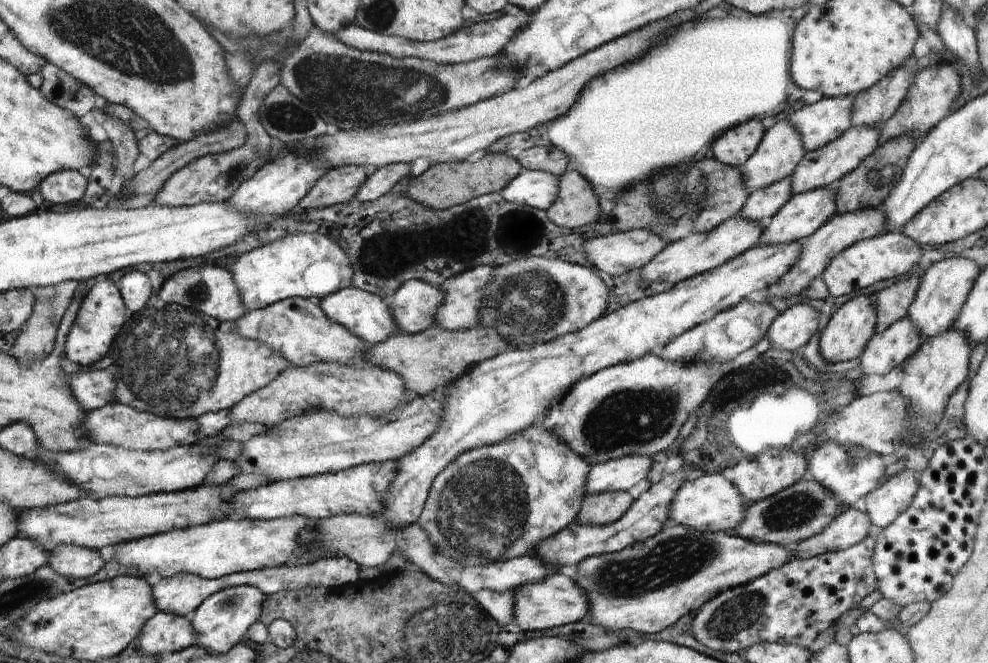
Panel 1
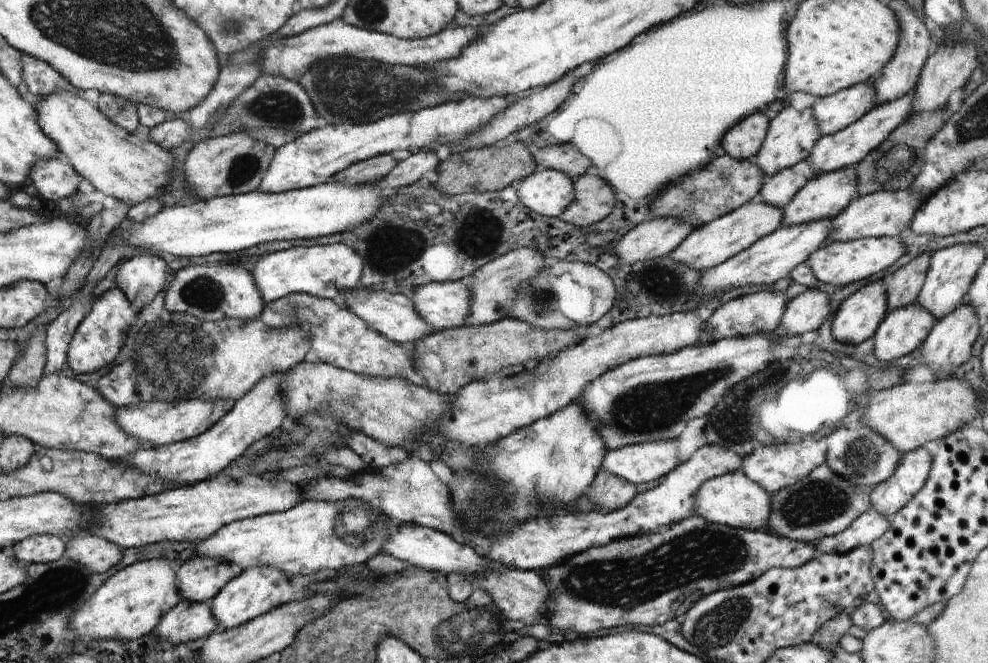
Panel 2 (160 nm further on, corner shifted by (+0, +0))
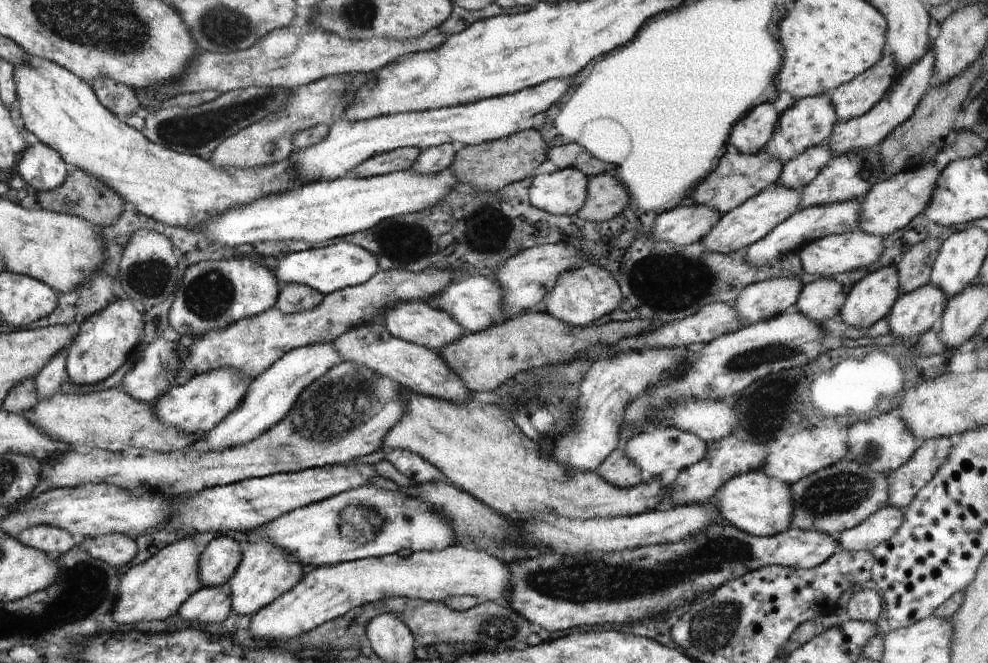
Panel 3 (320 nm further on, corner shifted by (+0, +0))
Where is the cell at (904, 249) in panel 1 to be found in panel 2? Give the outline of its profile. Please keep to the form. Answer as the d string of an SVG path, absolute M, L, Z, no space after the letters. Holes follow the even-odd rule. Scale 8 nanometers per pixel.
M899 235L894 237L865 237L846 242L827 242L818 248L807 264L810 266L816 279L823 285L844 288L854 282L878 274L882 270L889 270L894 262L899 262L906 254L906 248Z

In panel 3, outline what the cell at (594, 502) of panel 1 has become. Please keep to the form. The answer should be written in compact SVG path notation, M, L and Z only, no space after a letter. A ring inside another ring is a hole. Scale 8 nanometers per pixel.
M622 445L608 454L597 471L600 477L620 488L636 486L645 478L643 470L629 459Z

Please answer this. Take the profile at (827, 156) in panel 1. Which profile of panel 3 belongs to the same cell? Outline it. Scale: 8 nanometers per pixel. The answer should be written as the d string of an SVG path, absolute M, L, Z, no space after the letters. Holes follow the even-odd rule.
M930 50L922 58L913 62L909 69L900 73L893 85L890 86L890 90L886 92L885 97L880 102L877 102L866 114L835 125L828 138L828 144L835 156L846 153L855 155L860 148L870 148L881 143L894 128L900 126L907 118L912 116L921 98L934 85L934 80L935 54Z

